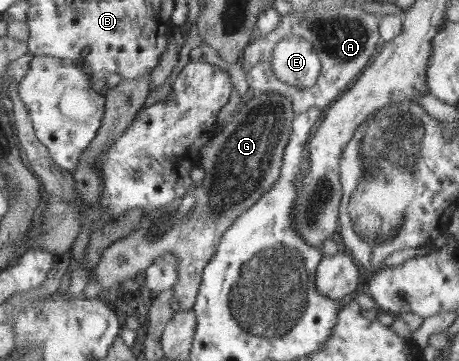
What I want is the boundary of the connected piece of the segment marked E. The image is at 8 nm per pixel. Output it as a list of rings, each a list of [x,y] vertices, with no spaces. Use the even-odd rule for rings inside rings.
[[[289,36],[274,50],[273,70],[286,84],[301,89],[313,88],[322,73],[322,60],[313,43]]]

